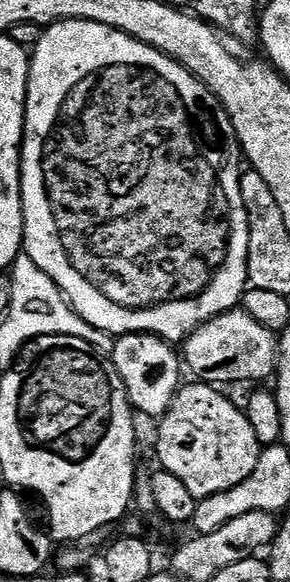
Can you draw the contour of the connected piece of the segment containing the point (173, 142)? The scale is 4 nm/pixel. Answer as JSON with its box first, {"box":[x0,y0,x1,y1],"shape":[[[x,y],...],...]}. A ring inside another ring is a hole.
{"box":[21,19,249,345],"shape":[[[64,19],[61,23],[52,23],[44,30],[38,44],[33,48],[33,54],[30,56],[31,72],[29,73],[29,81],[27,82],[27,120],[23,126],[23,150],[21,152],[21,178],[23,180],[23,251],[37,265],[37,269],[41,269],[48,277],[55,282],[60,291],[67,296],[68,303],[71,308],[85,321],[89,321],[89,325],[93,325],[97,329],[101,329],[105,334],[118,337],[120,335],[133,335],[136,333],[147,333],[152,330],[151,327],[155,323],[155,319],[151,315],[143,315],[143,311],[147,311],[150,307],[163,307],[166,303],[183,303],[187,302],[187,319],[167,319],[163,323],[162,338],[166,339],[172,345],[179,345],[186,340],[198,329],[202,323],[208,323],[213,317],[223,315],[227,311],[234,311],[240,306],[244,291],[248,290],[247,281],[247,258],[249,257],[249,221],[247,220],[247,210],[241,201],[241,185],[239,177],[241,174],[241,166],[239,167],[239,159],[241,163],[241,148],[239,138],[233,129],[233,121],[229,117],[229,113],[219,105],[219,99],[210,89],[205,86],[195,76],[192,71],[188,71],[175,59],[170,59],[164,51],[159,51],[156,47],[152,47],[149,43],[142,43],[140,39],[135,39],[132,35],[126,35],[123,31],[113,29],[109,25],[101,25],[93,21],[85,21],[84,19]]]}

